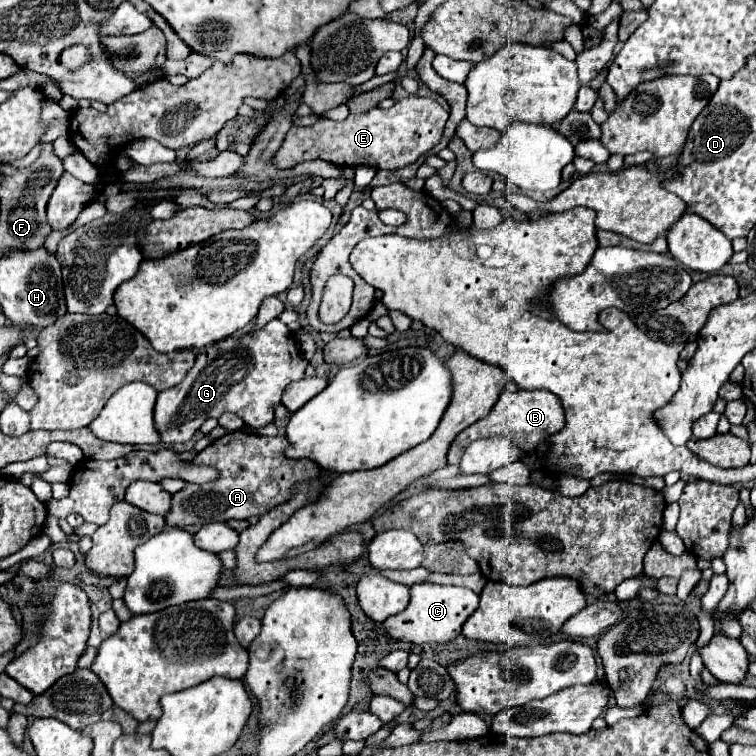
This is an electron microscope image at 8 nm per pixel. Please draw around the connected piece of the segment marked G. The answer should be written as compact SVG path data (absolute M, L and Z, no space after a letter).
M271 320L259 330L229 336L197 354L195 366L181 384L159 392L155 404L155 428L161 442L187 442L207 418L233 412L251 428L275 420L273 406L281 402L283 390L303 378L307 360L301 356L291 330L281 320Z

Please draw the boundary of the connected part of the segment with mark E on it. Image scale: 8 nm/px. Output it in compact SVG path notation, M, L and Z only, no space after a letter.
M407 96L389 110L373 108L365 114L349 114L343 122L319 118L307 128L293 126L273 156L273 164L283 170L319 158L341 168L371 166L375 170L399 170L439 144L447 118L449 114L439 102L421 96Z

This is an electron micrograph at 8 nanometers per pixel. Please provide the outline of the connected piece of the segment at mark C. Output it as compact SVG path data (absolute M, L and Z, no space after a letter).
M413 584L409 606L401 614L387 618L383 622L383 628L395 640L411 644L425 644L425 642L443 644L455 640L461 634L461 626L477 606L479 606L479 596L469 588L441 586L441 584Z

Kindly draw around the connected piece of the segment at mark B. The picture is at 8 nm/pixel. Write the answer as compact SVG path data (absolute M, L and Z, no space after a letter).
M517 390L517 392L503 392L499 396L499 400L495 402L493 410L489 416L485 416L483 420L471 424L469 428L465 428L455 442L451 444L449 450L449 464L459 464L465 448L479 440L479 438L489 438L489 436L509 436L515 444L519 444L519 448L523 448L525 452L533 454L537 444L545 442L547 438L551 438L553 434L557 434L561 428L565 426L565 414L563 414L563 406L561 400L549 392L549 390Z

